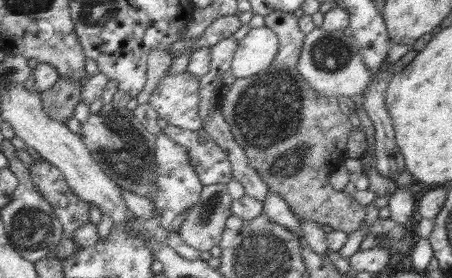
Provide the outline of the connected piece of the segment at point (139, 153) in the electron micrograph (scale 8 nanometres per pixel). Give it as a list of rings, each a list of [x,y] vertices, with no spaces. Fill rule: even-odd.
[[[113,103],[87,117],[82,125],[82,141],[96,164],[117,185],[139,197],[150,198],[157,191],[157,170],[155,170],[156,135],[148,132],[133,111],[126,107],[115,109]]]

